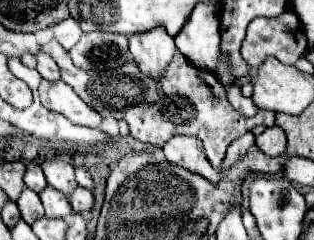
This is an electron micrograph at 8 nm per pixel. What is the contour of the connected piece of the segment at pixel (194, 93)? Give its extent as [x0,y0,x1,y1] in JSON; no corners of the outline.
[43,40,275,168]

